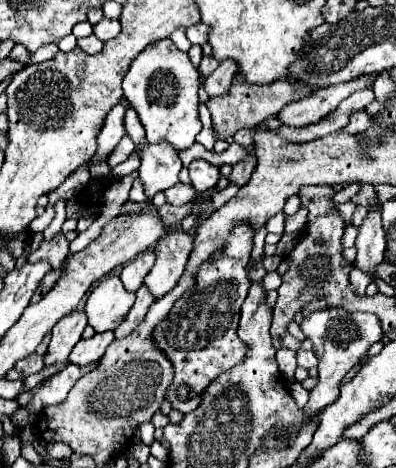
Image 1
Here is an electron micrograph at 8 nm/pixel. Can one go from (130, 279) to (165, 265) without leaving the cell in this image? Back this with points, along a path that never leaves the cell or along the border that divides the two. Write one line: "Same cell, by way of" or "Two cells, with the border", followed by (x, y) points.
Two cells, with the border (143, 285), (143, 281), (146, 277), (146, 274), (148, 274), (148, 272), (152, 269), (152, 266), (154, 266), (154, 247)

